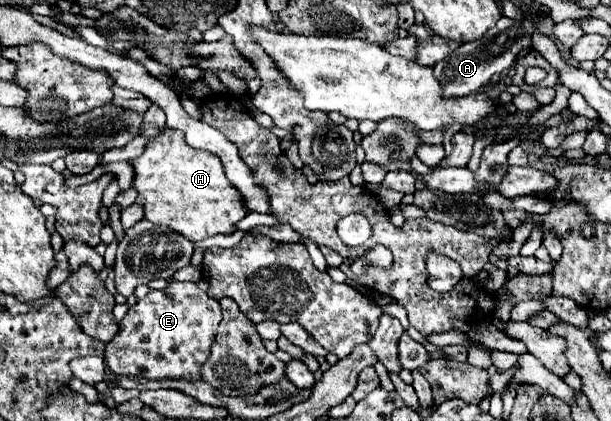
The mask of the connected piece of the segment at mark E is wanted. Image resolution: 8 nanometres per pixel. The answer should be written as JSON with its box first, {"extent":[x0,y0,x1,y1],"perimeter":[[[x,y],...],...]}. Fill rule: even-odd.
{"extent":[105,281,221,381],"perimeter":[[[171,281],[163,291],[149,291],[121,321],[121,335],[107,343],[105,363],[119,377],[201,381],[201,365],[221,323],[221,305],[195,283]]]}

